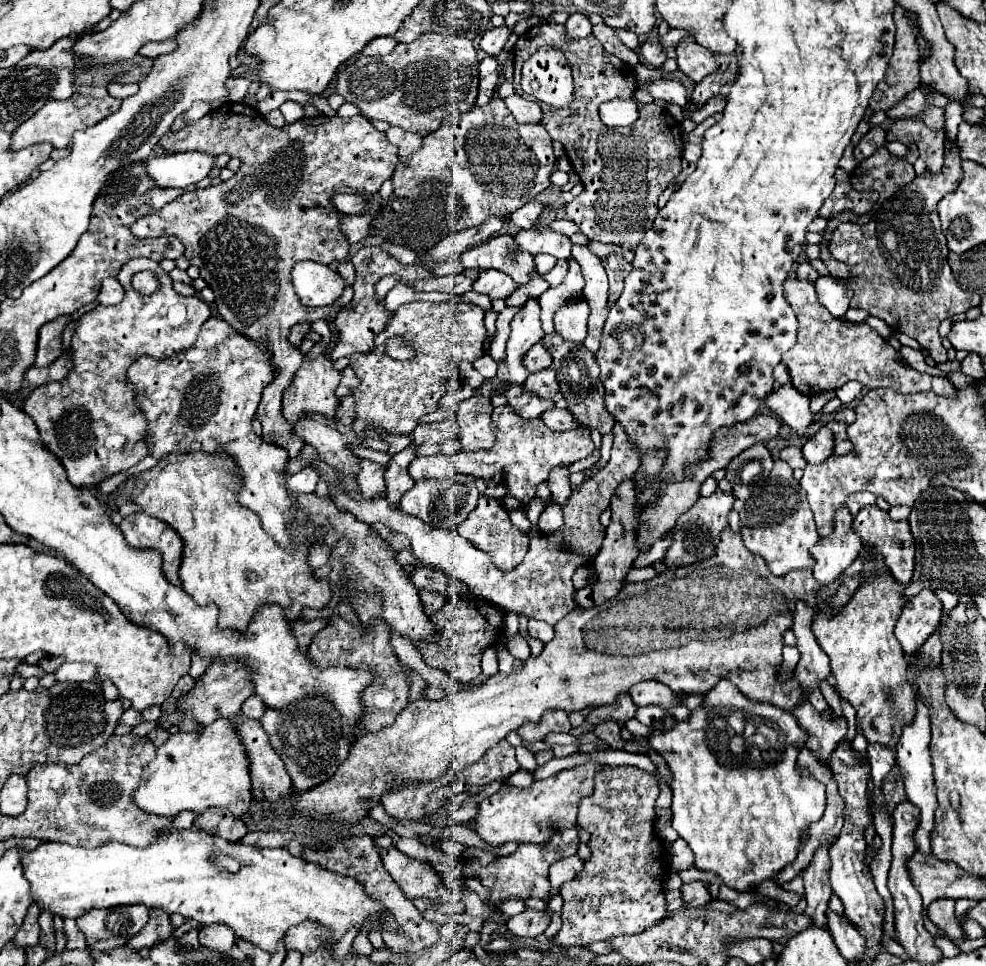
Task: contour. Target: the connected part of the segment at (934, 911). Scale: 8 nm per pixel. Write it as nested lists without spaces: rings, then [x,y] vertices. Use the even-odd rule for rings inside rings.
[[[940,899],[932,901],[928,907],[928,917],[934,925],[938,925],[942,931],[948,933],[950,939],[964,941],[962,927],[956,925],[956,915],[954,915],[954,901],[952,899]]]

